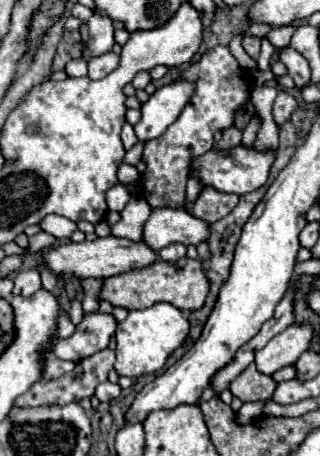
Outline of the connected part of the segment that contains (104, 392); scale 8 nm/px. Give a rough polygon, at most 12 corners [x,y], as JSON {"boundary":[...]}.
{"boundary":[[112,382],[96,386],[94,396],[100,402],[118,398],[120,386]]}

